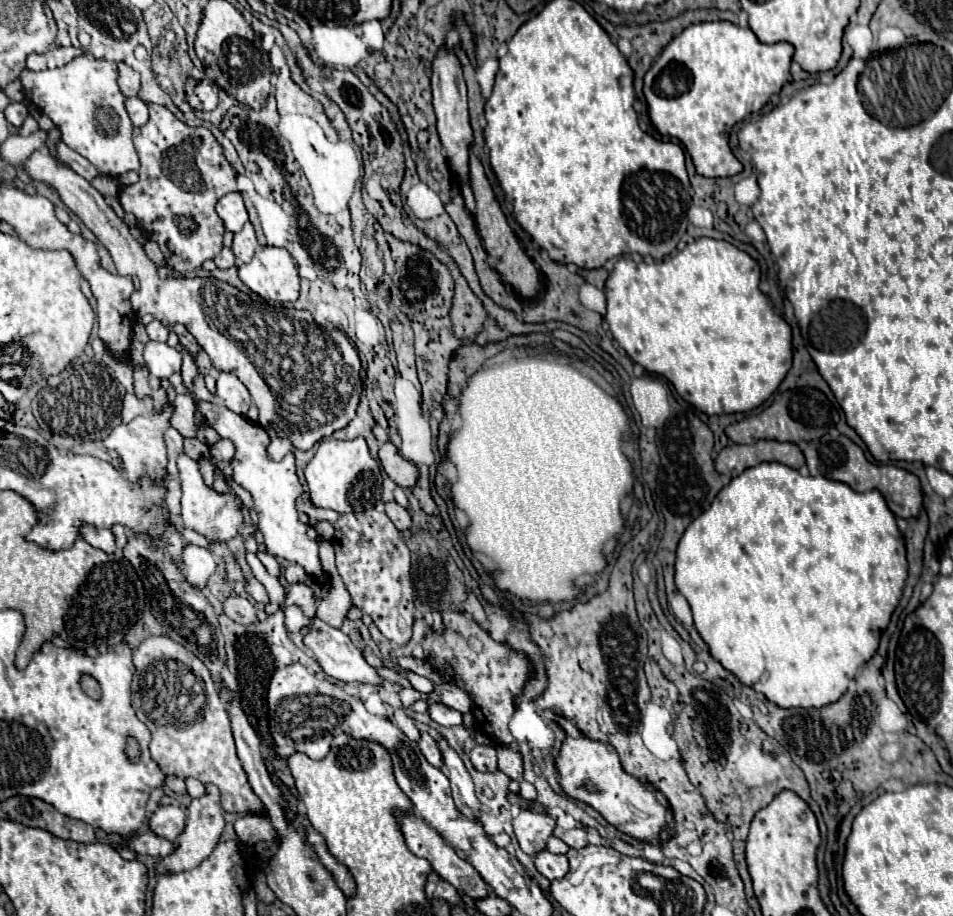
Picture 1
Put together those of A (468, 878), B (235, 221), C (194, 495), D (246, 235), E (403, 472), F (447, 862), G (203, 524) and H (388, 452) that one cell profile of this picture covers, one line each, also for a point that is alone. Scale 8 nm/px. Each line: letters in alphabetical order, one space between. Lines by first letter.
A F
B
C G
D
E H

